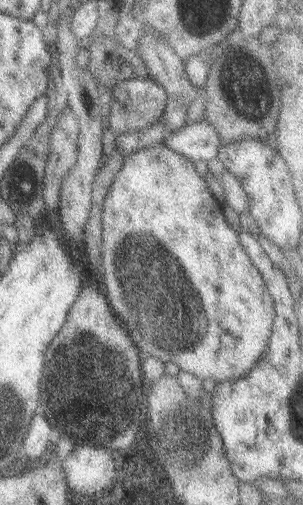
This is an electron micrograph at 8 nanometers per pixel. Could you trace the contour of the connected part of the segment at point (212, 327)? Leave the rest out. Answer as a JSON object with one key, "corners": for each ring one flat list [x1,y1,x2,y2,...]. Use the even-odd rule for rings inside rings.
{"corners":[[156,143,130,152,123,157,121,168,114,174,105,193,100,216,100,267,102,267,102,284,100,284,100,288,113,313,118,313,120,325,124,327,124,331,128,333,132,343,136,343,136,347,142,353,148,353,148,355,156,357,162,363,175,363,180,370,192,374,201,382,210,379,216,384,225,380,240,378,254,366,254,363,264,351,268,337,270,337,270,323,272,323,272,317,274,317,270,295,268,295,258,271,252,267,248,257,240,249,239,241,236,239,238,231,232,230,224,221,222,213,220,213,221,207,222,205,216,203,215,197,208,190,200,166,192,161,187,161,181,155,170,152,170,149,166,148,162,143]]}

